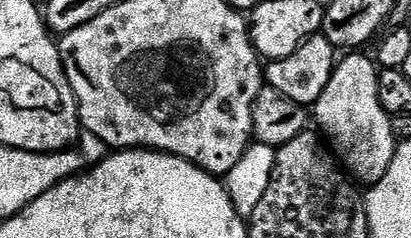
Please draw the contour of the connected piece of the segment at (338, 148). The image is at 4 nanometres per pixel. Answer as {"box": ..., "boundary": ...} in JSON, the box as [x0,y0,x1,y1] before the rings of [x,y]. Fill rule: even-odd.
{"box":[311,54,395,186],"boundary":[[[345,54],[342,60],[340,57],[334,63],[333,73],[316,104],[312,105],[311,112],[317,115],[316,127],[326,137],[330,136],[327,144],[340,167],[351,176],[353,172],[352,179],[358,185],[372,186],[381,181],[393,161],[395,139],[391,118],[379,102],[378,65],[370,57],[369,61],[361,55],[365,54]]]}

